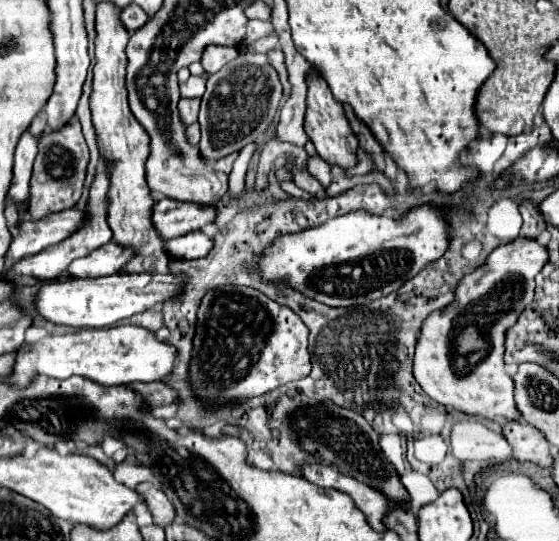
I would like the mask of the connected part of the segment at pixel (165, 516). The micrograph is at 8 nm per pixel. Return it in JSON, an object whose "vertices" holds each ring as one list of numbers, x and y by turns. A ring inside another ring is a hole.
{"vertices":[[145,481,145,483,139,483,135,487,139,493,143,493,145,501,147,501,147,507,155,519,155,523,159,525,169,525,175,517,175,509,171,505,171,501,165,497,165,493,161,489,157,489,153,483]]}

